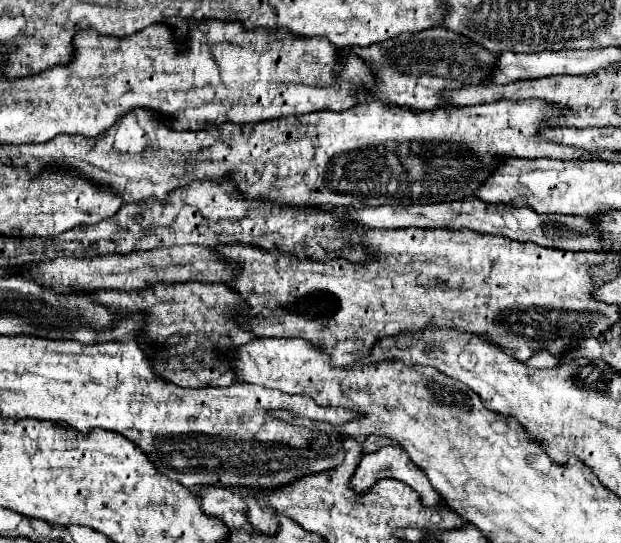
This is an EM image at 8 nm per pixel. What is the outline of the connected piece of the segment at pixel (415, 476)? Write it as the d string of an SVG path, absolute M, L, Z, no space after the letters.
M398 445L382 447L370 455L364 455L354 473L352 487L356 487L356 491L366 491L366 487L372 487L372 483L382 478L393 478L410 485L420 495L424 507L436 507L442 503L442 497L432 489L422 471L408 459L408 455L404 455L404 449Z

